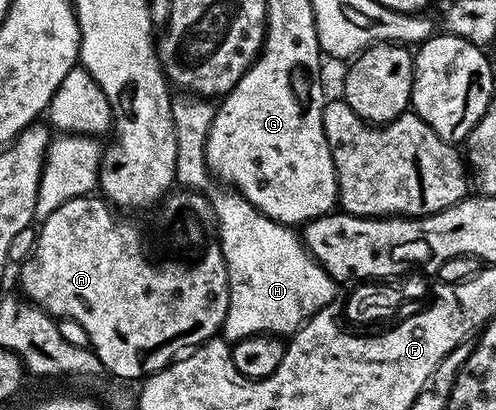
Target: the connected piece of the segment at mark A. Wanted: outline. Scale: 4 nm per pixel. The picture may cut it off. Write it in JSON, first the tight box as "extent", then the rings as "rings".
{"extent":[19,191,228,382],"rings":[[[169,191],[164,199],[155,205],[151,213],[153,216],[148,220],[148,244],[140,240],[139,230],[130,221],[123,220],[120,217],[123,215],[113,211],[107,200],[96,194],[74,197],[58,206],[52,214],[42,220],[38,228],[36,244],[32,248],[32,255],[19,265],[21,288],[19,291],[36,307],[44,309],[49,316],[78,322],[78,326],[86,330],[89,345],[102,362],[104,372],[121,382],[133,382],[132,380],[140,382],[156,372],[161,372],[167,364],[172,363],[181,354],[213,339],[224,327],[224,319],[228,313],[228,271],[220,249],[213,201],[211,204],[206,197],[199,196],[196,192],[176,191]]]}

